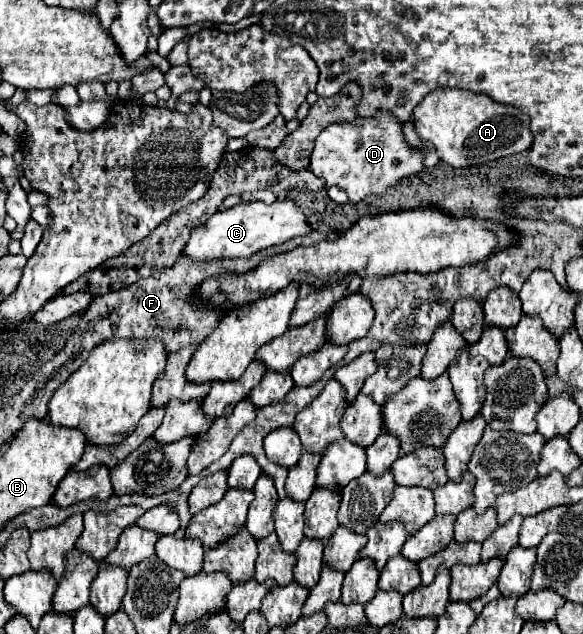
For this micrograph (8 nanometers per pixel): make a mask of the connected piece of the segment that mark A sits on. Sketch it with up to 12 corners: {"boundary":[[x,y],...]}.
{"boundary":[[426,94],[412,122],[452,168],[524,152],[530,118],[484,94]]}

